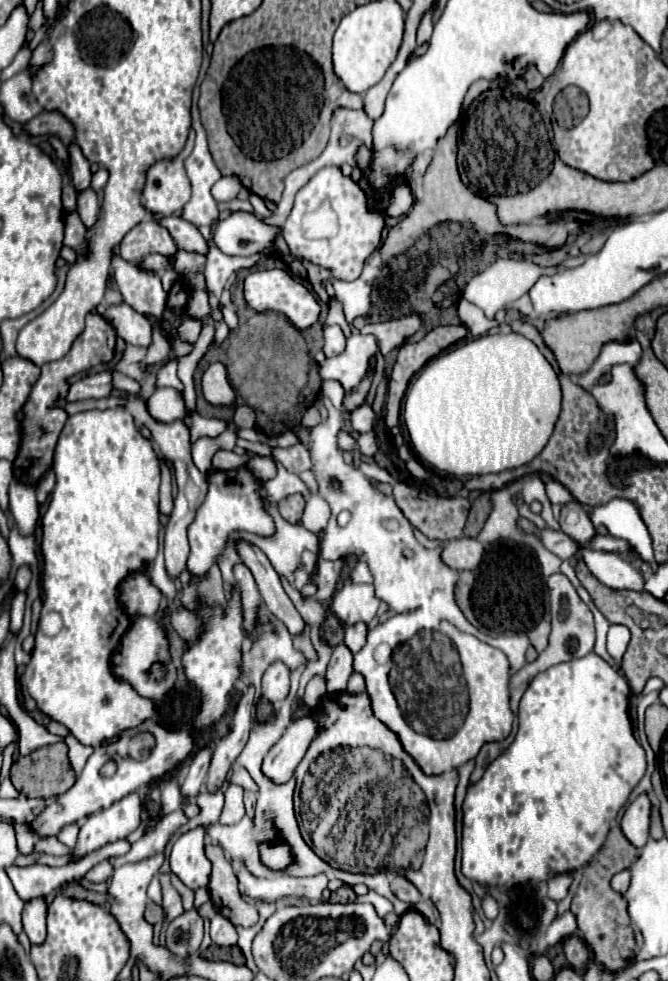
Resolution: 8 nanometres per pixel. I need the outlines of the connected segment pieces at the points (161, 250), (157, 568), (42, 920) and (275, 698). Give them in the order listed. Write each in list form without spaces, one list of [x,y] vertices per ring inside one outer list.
[[[146,218],[136,224],[120,244],[120,256],[128,262],[136,262],[148,254],[162,254],[166,258],[174,256],[178,250],[170,232],[156,220]]]
[[[160,546],[160,552],[158,552],[158,556],[154,558],[154,562],[152,562],[152,566],[150,566],[150,576],[152,576],[154,586],[158,586],[168,600],[174,600],[174,596],[176,596],[176,586],[174,586],[174,580],[172,580],[172,578],[168,576],[168,572],[166,572],[164,556],[162,556],[162,546]]]
[[[32,898],[28,902],[24,902],[24,910],[22,910],[22,924],[24,924],[24,932],[28,934],[32,944],[42,944],[44,936],[46,936],[46,898]]]
[[[274,662],[262,678],[262,696],[268,702],[282,702],[290,690],[290,670],[282,662]]]

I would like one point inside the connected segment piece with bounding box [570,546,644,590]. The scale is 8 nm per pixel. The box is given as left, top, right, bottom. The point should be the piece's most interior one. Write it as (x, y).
(611, 569)

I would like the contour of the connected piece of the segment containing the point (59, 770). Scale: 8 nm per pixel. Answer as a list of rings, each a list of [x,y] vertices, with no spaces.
[[[64,742],[20,758],[12,766],[12,784],[28,798],[54,798],[72,788],[74,782],[76,772],[70,766]]]

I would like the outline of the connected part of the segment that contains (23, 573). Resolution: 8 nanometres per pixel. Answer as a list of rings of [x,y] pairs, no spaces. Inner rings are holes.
[[[22,566],[22,568],[16,572],[16,578],[14,578],[16,590],[26,590],[28,584],[30,584],[30,578],[32,578],[32,570],[30,570],[30,566]]]

